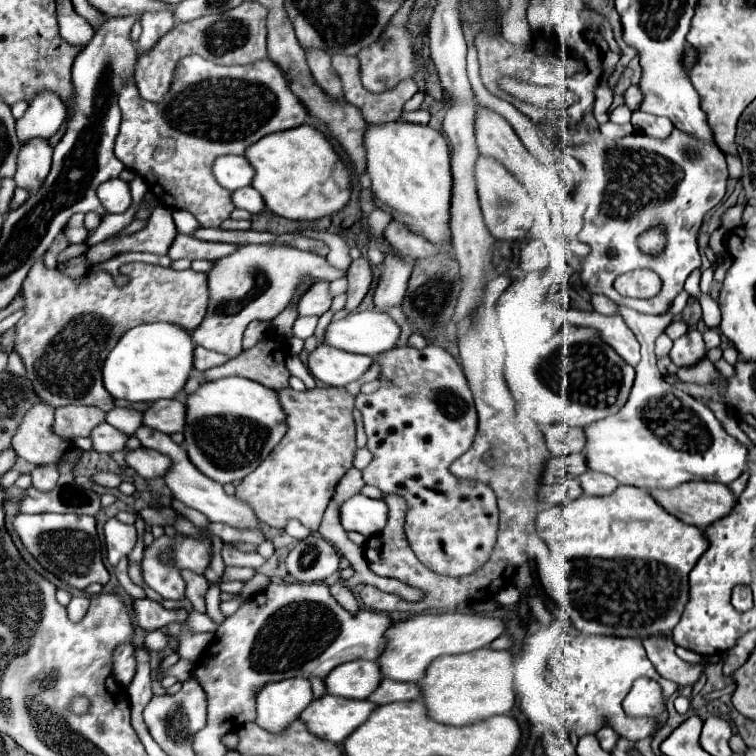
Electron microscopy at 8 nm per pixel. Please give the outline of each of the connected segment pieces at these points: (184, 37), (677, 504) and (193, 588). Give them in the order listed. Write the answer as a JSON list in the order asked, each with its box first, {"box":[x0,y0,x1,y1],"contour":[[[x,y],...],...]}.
[{"box":[134,1,266,103],"contour":[[[244,1],[236,9],[174,25],[174,29],[170,29],[170,33],[166,33],[166,37],[162,37],[162,41],[154,45],[150,55],[138,55],[138,65],[134,73],[140,95],[152,103],[162,101],[162,97],[170,89],[176,63],[192,53],[214,61],[216,65],[248,65],[266,57],[266,15],[266,7],[258,1]]]},{"box":[652,481,736,529],"contour":[[[688,481],[686,485],[678,485],[676,489],[656,489],[652,491],[652,495],[668,513],[676,515],[688,525],[696,525],[702,529],[732,513],[736,505],[736,497],[726,485],[714,485],[710,481]]]},{"box":[180,569,208,611],"contour":[[[182,569],[180,571],[184,581],[186,581],[186,599],[190,601],[192,609],[194,611],[206,611],[206,605],[204,605],[204,595],[208,591],[208,581],[204,575],[198,575],[194,571],[188,571],[188,569]]]}]

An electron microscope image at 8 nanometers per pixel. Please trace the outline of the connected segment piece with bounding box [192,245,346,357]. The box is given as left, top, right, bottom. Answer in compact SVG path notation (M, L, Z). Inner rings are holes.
M244 245L232 255L214 261L208 275L210 303L204 321L194 329L196 345L236 357L242 353L242 335L254 319L274 319L292 301L300 283L308 277L316 281L334 281L346 273L328 265L320 255L306 253L288 245Z

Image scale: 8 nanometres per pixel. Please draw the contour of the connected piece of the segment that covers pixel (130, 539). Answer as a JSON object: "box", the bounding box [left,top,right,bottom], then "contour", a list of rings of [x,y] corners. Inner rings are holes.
{"box":[104,517,136,565],"contour":[[[116,517],[106,521],[104,537],[106,537],[108,561],[112,565],[116,565],[122,557],[128,557],[130,551],[134,549],[134,545],[136,545],[136,529],[134,529],[134,525],[120,523]]]}

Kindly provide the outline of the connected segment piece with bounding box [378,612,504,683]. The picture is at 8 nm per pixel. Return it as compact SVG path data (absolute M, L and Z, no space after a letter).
M440 613L440 615L418 615L396 623L388 631L388 647L378 659L382 675L394 681L412 681L418 683L428 665L440 655L458 655L470 653L482 647L488 647L494 639L504 633L504 623L483 613Z

